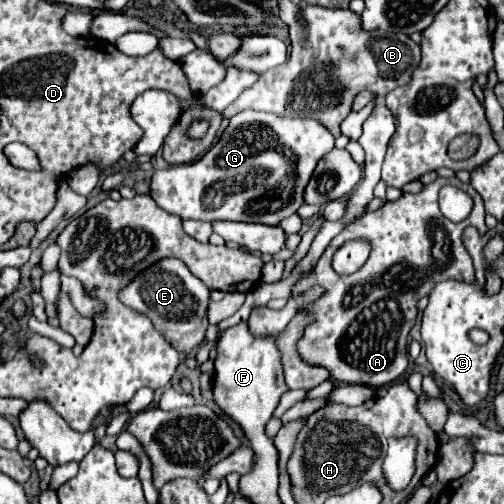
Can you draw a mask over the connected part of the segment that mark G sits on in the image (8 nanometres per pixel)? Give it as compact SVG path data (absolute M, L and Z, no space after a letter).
M244 111L230 119L220 141L198 161L156 169L148 195L164 211L196 221L244 221L278 225L304 203L304 189L316 161L334 145L334 137L314 119L286 119Z

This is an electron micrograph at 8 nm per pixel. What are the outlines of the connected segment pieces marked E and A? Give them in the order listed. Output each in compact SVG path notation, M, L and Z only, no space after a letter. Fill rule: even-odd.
M166 257L140 271L124 289L118 291L118 299L124 305L140 313L146 313L154 327L168 339L168 343L184 355L190 355L204 341L204 333L208 327L208 297L210 291L202 285L202 281L194 277L180 259L172 257Z
M438 177L436 181L424 185L424 189L416 195L404 193L400 199L388 201L378 211L364 213L364 217L360 217L360 221L356 221L356 225L348 225L348 229L344 229L340 235L336 235L330 241L330 245L326 247L326 251L318 259L314 273L294 285L291 291L291 295L294 297L312 285L320 285L326 289L326 295L320 301L316 301L316 305L308 305L308 309L306 309L306 311L314 313L316 321L304 331L304 337L298 341L300 355L304 357L304 361L308 361L308 363L314 361L314 365L322 365L322 367L330 369L332 379L338 383L368 385L368 387L382 387L386 383L392 383L406 371L406 367L408 367L408 333L416 321L416 313L418 313L416 303L422 297L426 297L430 293L432 285L436 285L438 281L456 279L456 281L472 283L474 281L474 267L472 267L472 259L468 257L468 253L462 245L462 231L464 231L464 227L474 225L480 233L486 233L486 225L484 225L486 213L484 213L482 197L470 185L458 181L456 177L454 177L456 185L460 185L460 189L466 191L474 201L472 213L460 223L452 223L440 213L438 191L448 181L450 179ZM356 237L366 237L372 243L372 253L370 253L368 261L352 275L334 273L334 269L330 265L334 251L344 241L356 239Z

